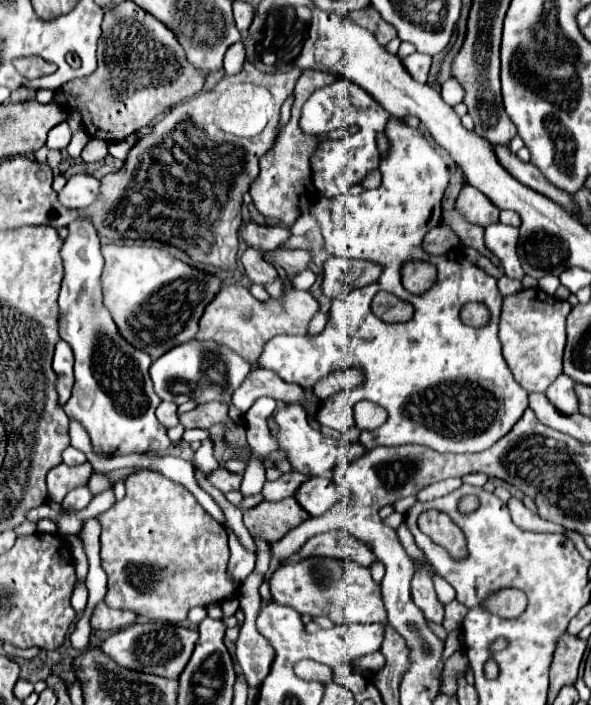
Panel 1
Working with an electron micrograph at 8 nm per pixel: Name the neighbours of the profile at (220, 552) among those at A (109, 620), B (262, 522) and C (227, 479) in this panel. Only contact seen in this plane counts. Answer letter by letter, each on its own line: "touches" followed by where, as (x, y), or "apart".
A: touches (121, 609)
B: apart
C: apart

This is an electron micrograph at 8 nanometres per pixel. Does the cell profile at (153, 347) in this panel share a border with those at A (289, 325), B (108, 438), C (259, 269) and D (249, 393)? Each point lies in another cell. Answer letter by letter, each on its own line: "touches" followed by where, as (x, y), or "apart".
A: touches (206, 307)
B: touches (111, 313)
C: apart
D: apart

